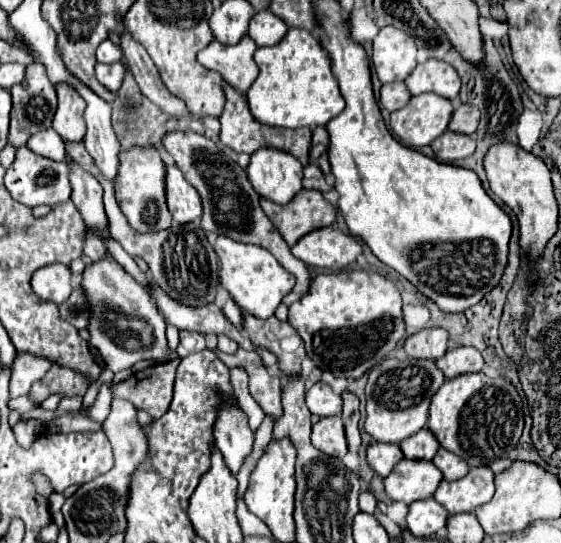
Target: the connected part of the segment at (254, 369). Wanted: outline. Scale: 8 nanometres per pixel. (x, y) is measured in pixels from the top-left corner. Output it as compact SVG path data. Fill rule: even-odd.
M214 350L216 356L228 366L244 366L244 370L250 376L250 394L252 398L260 404L260 408L266 414L272 414L274 418L280 418L282 414L282 404L280 404L280 388L282 382L280 378L268 376L266 366L260 360L260 354L256 350L246 352L246 350L238 350L234 356L228 356L220 350Z

